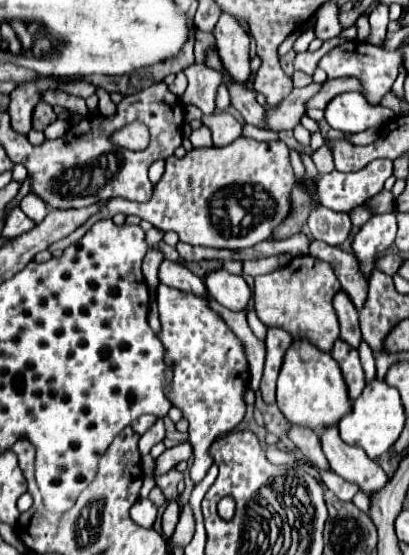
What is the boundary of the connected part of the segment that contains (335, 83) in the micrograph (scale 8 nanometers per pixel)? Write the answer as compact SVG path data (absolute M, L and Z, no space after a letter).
M341 77L341 79L329 79L325 81L323 89L313 97L313 101L307 103L307 107L317 107L317 109L325 109L327 103L341 95L341 93L347 93L347 91L357 91L363 95L363 89L361 89L361 81L353 79L353 77Z

